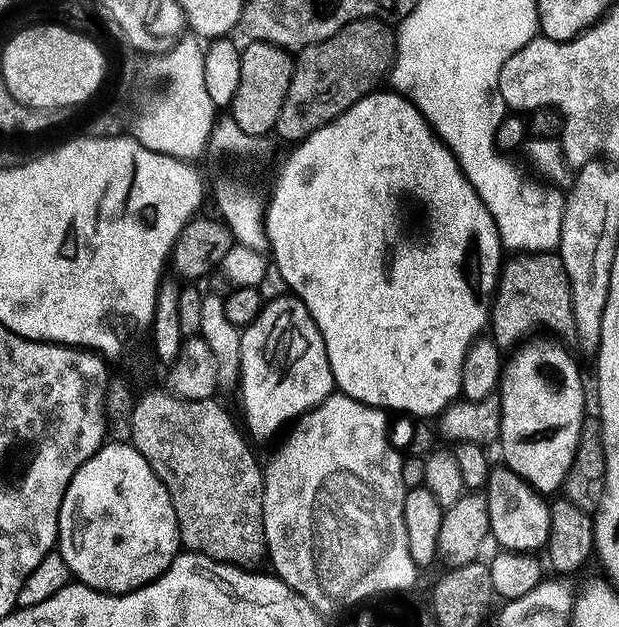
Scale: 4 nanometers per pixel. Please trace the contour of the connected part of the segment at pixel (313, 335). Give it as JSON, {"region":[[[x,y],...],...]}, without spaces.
{"region":[[[285,296],[274,297],[271,301],[269,298],[254,321],[241,330],[240,367],[238,368],[236,394],[238,393],[238,401],[242,404],[243,418],[241,417],[241,420],[244,422],[245,432],[255,442],[256,440],[266,441],[274,436],[277,438],[291,422],[308,410],[315,409],[336,389],[332,367],[328,363],[328,351],[324,351],[324,339],[308,307],[304,307],[304,303],[296,296]]]}

